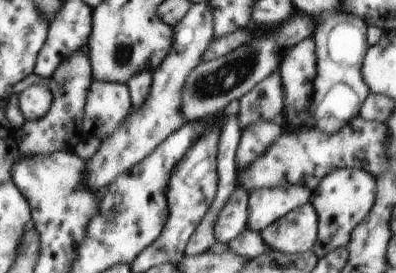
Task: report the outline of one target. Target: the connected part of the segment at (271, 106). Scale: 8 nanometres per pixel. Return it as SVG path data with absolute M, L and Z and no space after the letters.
M278 72L257 83L240 99L238 122L241 129L248 128L257 120L273 122L279 119L284 106L284 87Z

